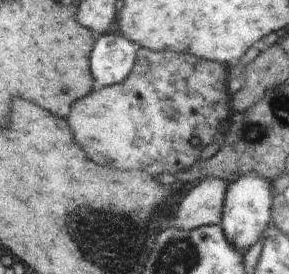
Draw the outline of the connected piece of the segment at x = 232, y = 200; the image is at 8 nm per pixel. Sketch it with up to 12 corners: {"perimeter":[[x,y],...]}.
{"perimeter":[[229,183],[219,223],[244,255],[271,221],[273,183]]}

